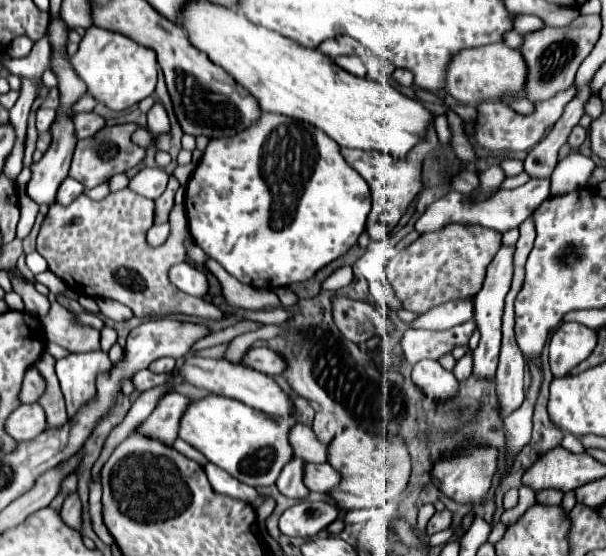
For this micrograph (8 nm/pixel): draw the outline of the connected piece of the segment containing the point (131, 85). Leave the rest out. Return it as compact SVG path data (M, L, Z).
M89 27L79 43L77 53L71 57L71 65L79 79L87 85L87 93L113 111L129 109L131 105L155 93L157 57L153 49L137 45L121 33Z

